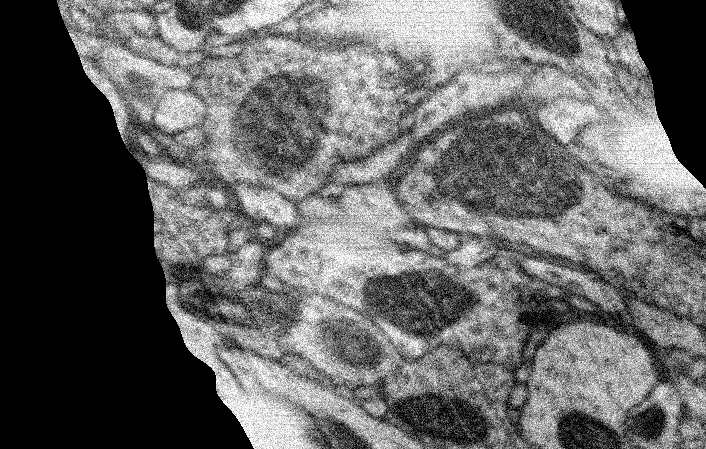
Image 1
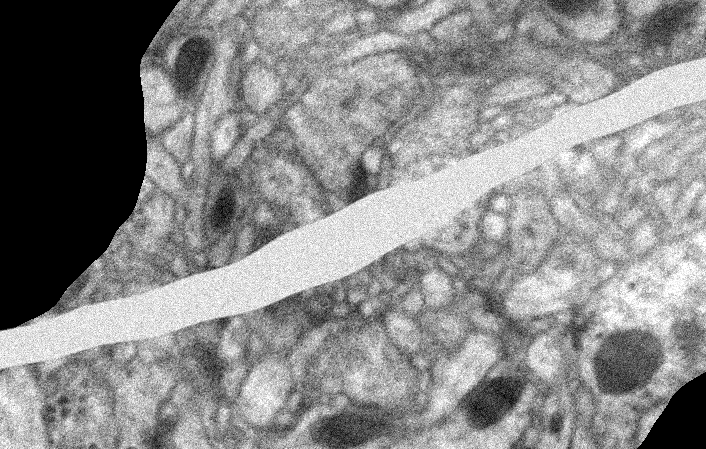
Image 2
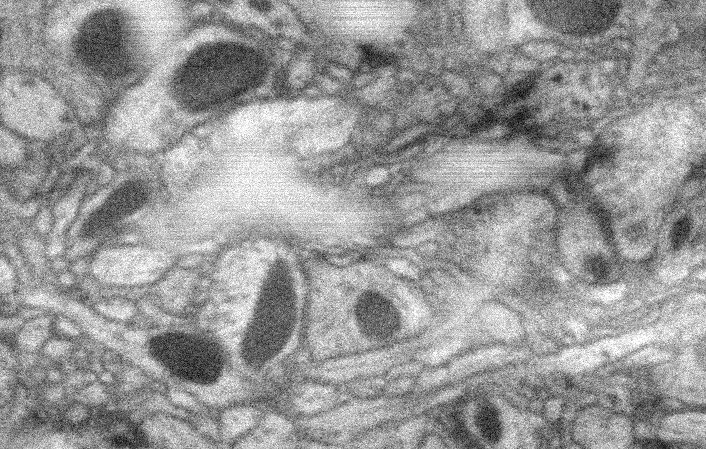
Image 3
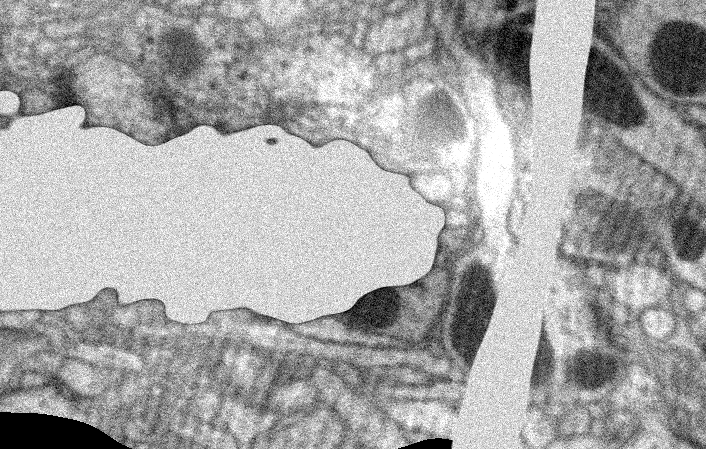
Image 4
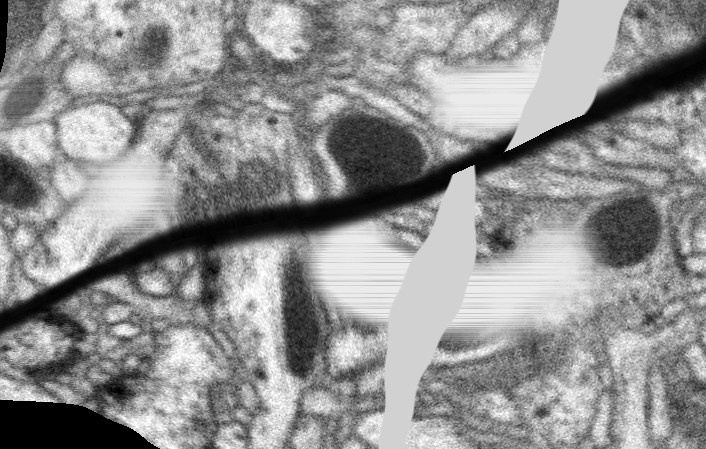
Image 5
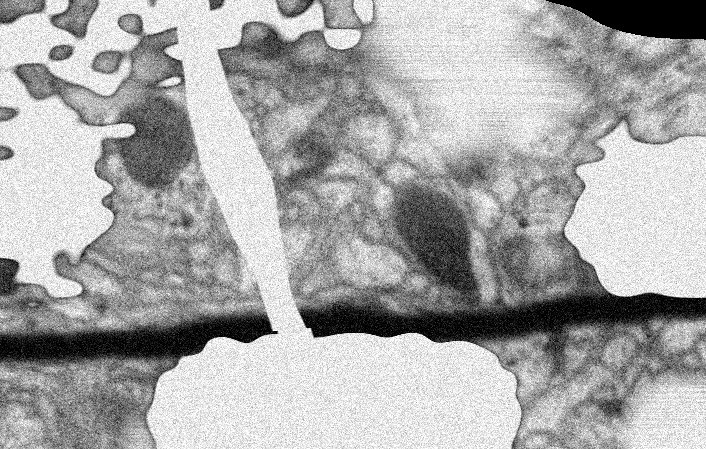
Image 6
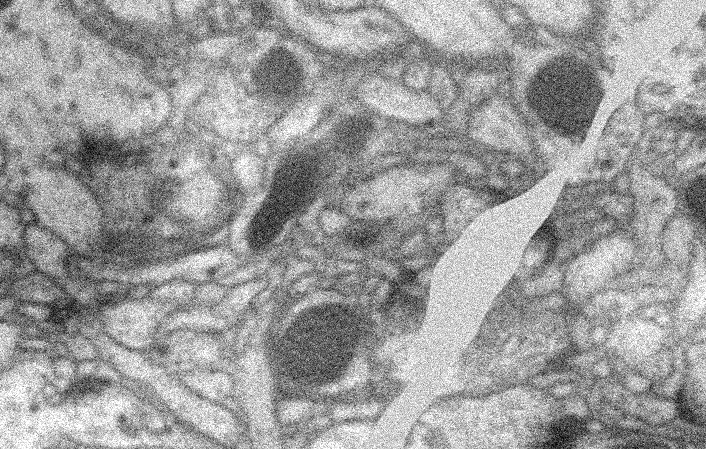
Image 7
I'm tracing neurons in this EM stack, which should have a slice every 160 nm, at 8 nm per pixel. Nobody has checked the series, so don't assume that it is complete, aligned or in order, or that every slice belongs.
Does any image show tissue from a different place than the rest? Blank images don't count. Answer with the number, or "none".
1

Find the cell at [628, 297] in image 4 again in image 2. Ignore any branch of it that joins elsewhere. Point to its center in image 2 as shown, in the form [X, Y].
[263, 394]

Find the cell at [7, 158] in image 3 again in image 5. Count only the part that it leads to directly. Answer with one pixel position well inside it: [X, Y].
[67, 181]

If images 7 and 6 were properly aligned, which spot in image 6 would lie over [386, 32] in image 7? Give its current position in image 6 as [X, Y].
[363, 77]

